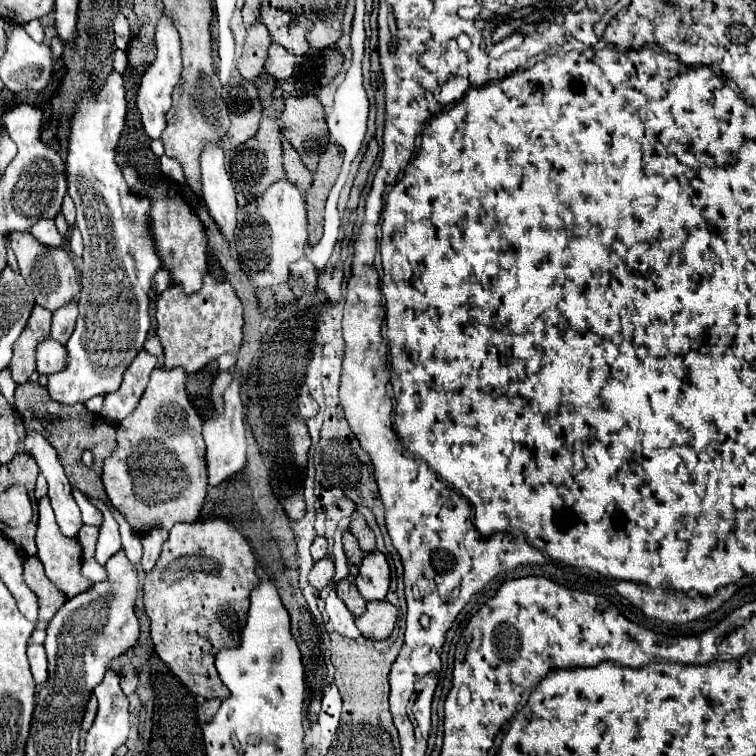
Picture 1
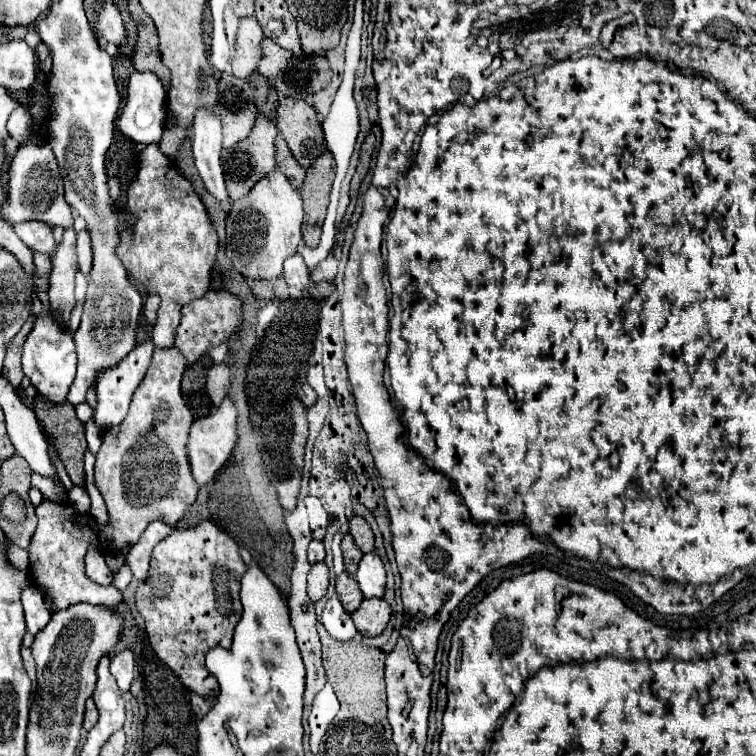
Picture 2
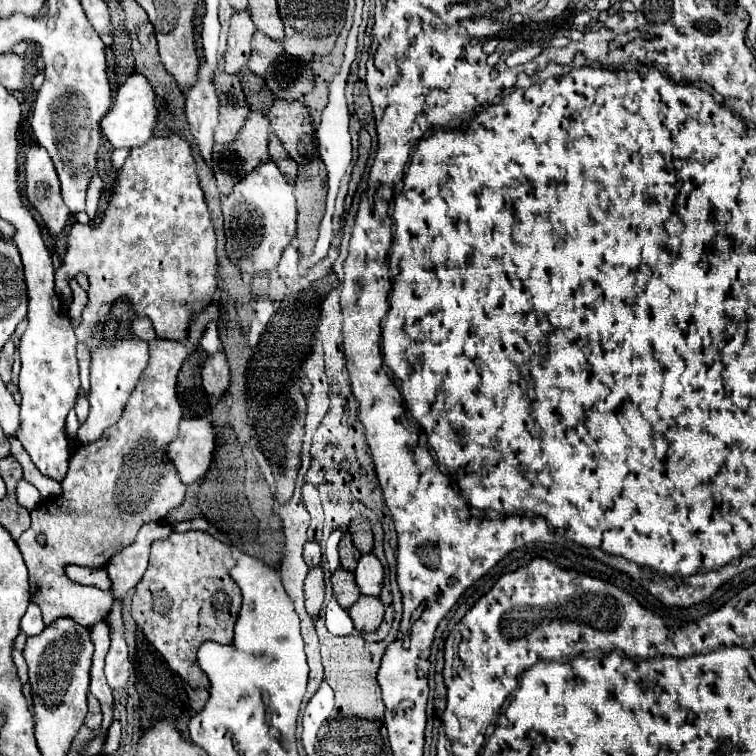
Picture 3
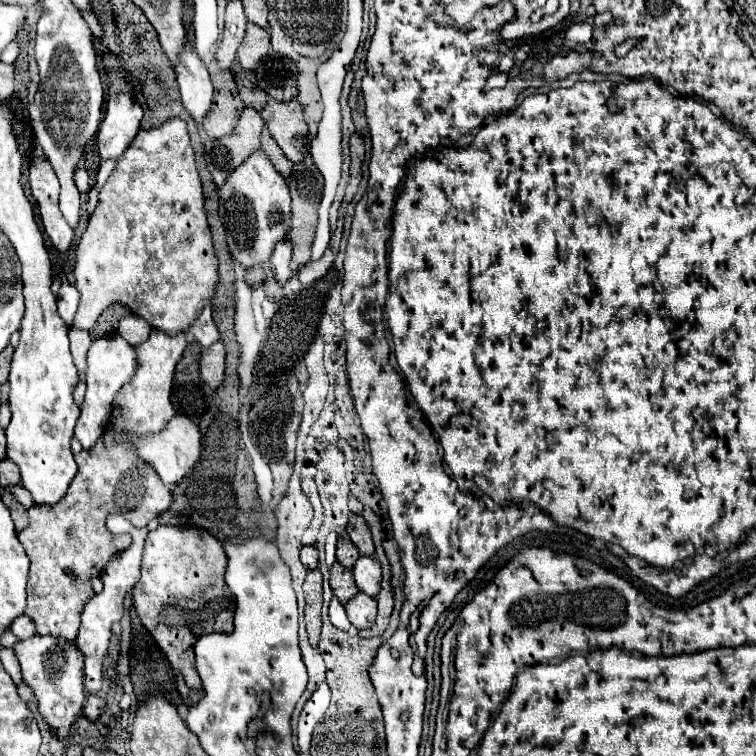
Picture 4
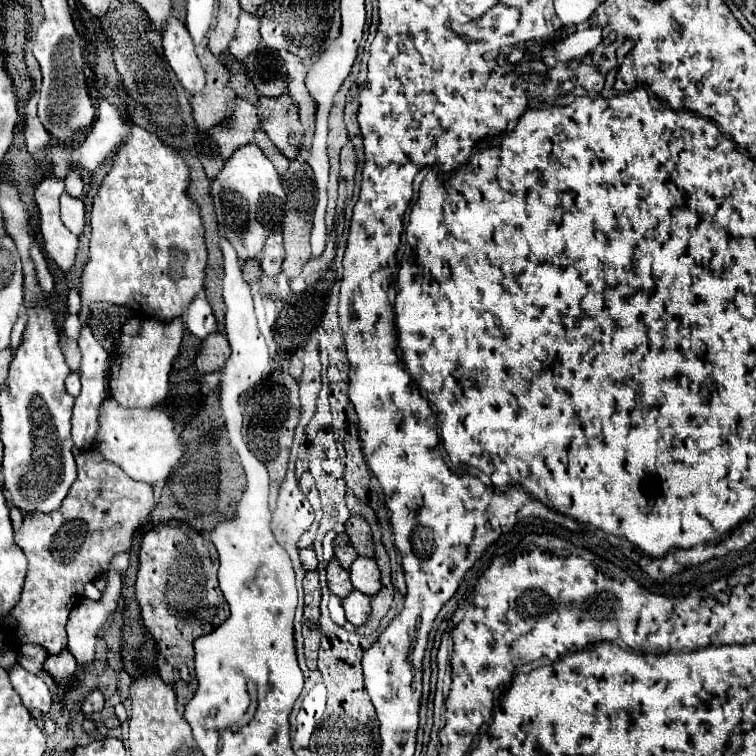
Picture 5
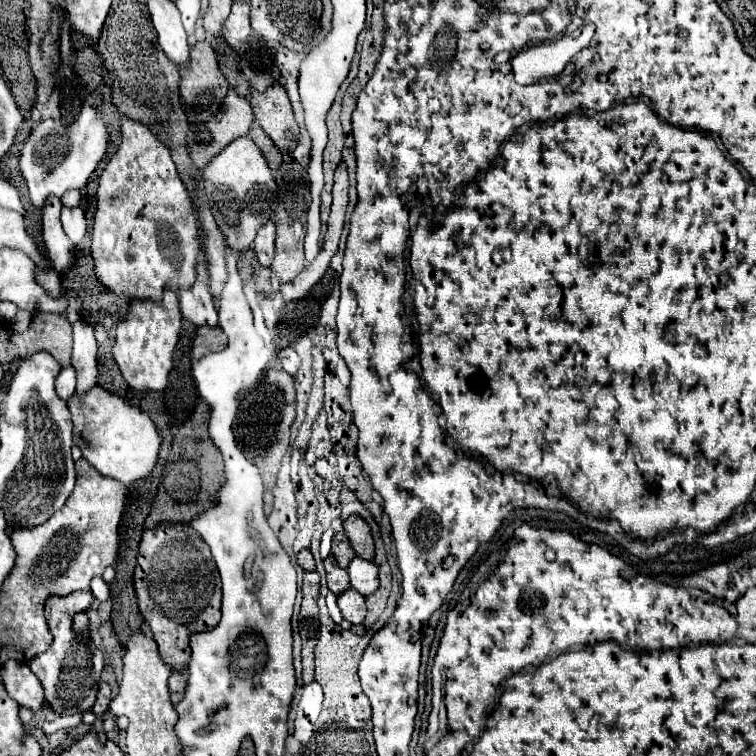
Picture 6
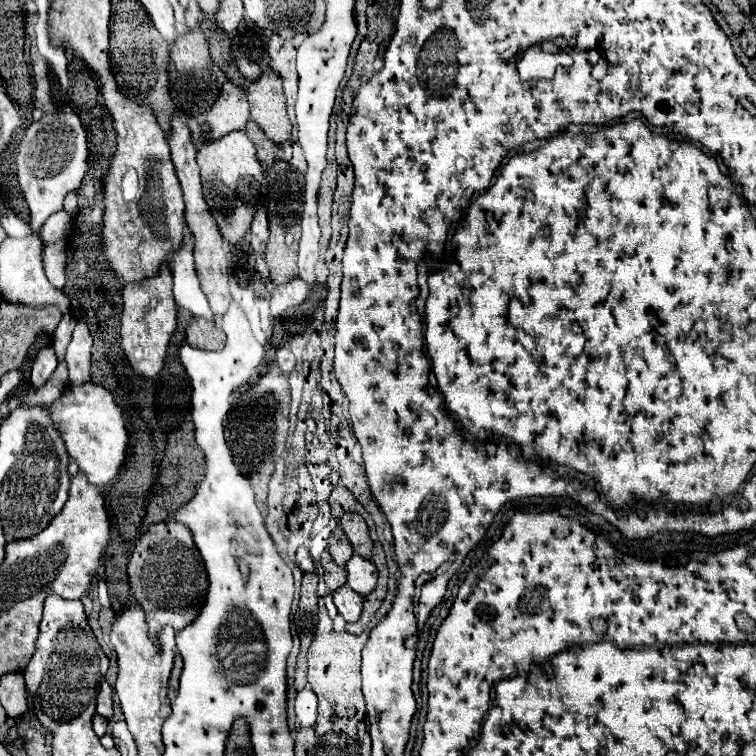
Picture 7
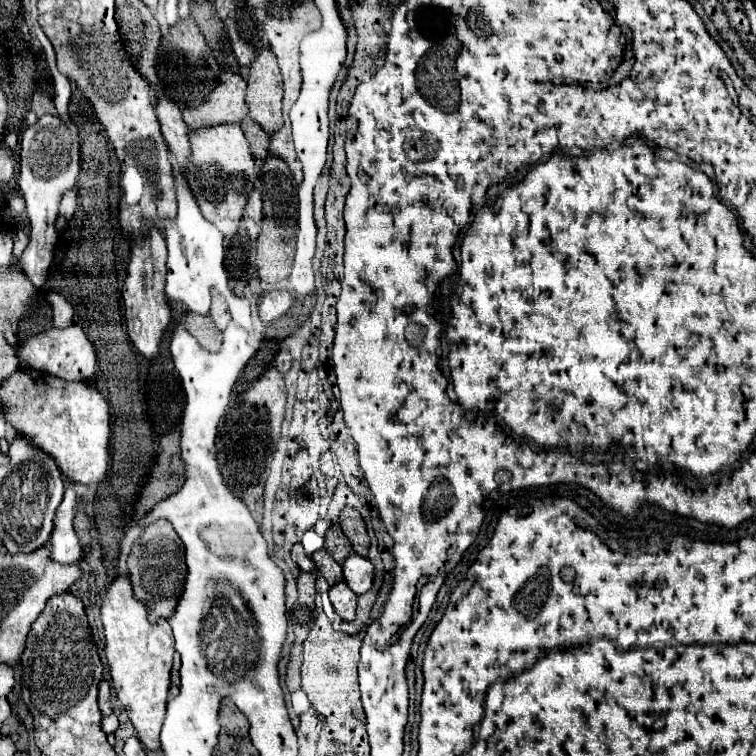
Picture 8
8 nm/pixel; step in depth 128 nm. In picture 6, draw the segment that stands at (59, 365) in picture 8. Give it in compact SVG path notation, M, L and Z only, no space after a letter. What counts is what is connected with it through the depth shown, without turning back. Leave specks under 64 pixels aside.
M76 322L74 326L74 352L72 352L72 366L78 376L76 394L84 396L88 388L98 384L98 362L96 362L96 338L92 326L86 322Z

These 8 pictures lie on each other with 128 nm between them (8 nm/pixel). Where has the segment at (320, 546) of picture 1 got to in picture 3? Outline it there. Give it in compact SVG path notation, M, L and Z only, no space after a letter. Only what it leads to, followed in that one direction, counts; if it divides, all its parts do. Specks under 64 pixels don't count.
M306 542L304 546L304 560L310 568L318 566L322 562L322 552L320 552L320 544L318 542Z

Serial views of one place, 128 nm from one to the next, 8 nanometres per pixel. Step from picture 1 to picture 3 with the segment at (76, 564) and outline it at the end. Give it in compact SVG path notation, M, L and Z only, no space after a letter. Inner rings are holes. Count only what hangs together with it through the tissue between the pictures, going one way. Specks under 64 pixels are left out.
M160 338L152 340L150 362L142 372L140 382L132 392L122 418L114 426L106 428L100 440L78 448L78 452L70 460L68 474L62 480L62 490L64 490L62 496L30 512L32 526L18 538L18 546L30 572L30 596L32 596L30 600L42 608L46 626L60 616L70 616L82 626L94 626L98 620L104 620L113 604L113 595L110 590L100 590L72 582L66 576L64 568L68 564L106 566L106 562L110 560L110 556L114 556L114 552L120 552L122 548L130 546L136 540L138 528L144 522L150 522L150 520L160 522L164 520L168 510L178 508L182 504L186 486L182 484L182 480L178 480L178 470L174 468L174 464L170 464L170 458L166 456L166 444L170 444L170 440L178 436L178 424L184 416L176 396L176 376L186 356L188 356L186 346L182 342L160 340ZM40 534L46 536L46 544L40 544L36 540Z

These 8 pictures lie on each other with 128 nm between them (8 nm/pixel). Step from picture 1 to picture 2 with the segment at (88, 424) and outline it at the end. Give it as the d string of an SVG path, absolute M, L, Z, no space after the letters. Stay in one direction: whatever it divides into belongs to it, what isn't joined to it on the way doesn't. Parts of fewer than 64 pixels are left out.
M34 396L30 400L32 410L42 426L42 430L46 432L46 436L50 438L50 442L54 444L54 448L58 448L58 456L62 456L62 464L66 468L66 474L70 476L70 480L74 482L74 486L84 486L86 484L86 472L84 472L84 454L86 454L86 430L84 424L76 418L76 410L72 404L62 402L62 404L50 404L44 396Z

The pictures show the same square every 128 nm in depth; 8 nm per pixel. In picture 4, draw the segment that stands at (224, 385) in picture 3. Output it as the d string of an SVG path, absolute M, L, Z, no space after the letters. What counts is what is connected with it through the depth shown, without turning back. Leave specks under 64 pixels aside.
M222 342L212 344L202 354L200 376L212 390L216 390L222 384L222 380L224 380L224 356L226 356L226 350L224 350Z

